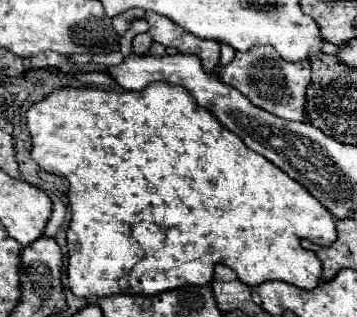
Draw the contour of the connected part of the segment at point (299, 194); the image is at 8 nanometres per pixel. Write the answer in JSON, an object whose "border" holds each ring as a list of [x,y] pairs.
{"border":[[[153,82],[143,92],[119,92],[119,90],[101,90],[101,88],[55,88],[43,100],[35,102],[27,110],[27,128],[31,132],[31,158],[39,164],[41,170],[49,174],[57,174],[69,182],[69,210],[71,222],[67,228],[67,248],[69,248],[69,264],[67,264],[67,284],[75,296],[81,298],[101,298],[111,294],[159,294],[165,290],[173,290],[185,284],[203,286],[213,278],[213,266],[217,262],[233,268],[237,278],[247,286],[257,286],[267,280],[283,280],[287,284],[299,288],[315,288],[321,282],[321,262],[315,252],[307,252],[301,248],[299,240],[307,238],[313,244],[329,246],[337,240],[335,218],[333,214],[309,196],[301,184],[289,180],[285,172],[281,172],[273,162],[265,160],[265,156],[253,152],[245,146],[245,142],[225,130],[221,122],[207,110],[193,102],[191,94],[185,88],[177,88],[175,84]]]}

